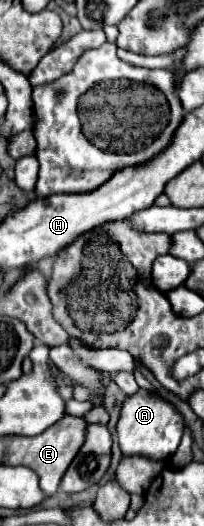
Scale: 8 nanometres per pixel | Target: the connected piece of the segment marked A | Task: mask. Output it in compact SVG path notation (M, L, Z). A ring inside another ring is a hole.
M139 388L133 396L127 396L121 408L121 418L117 422L117 436L123 454L145 454L155 460L165 460L175 454L183 438L185 420L181 412L157 392Z

